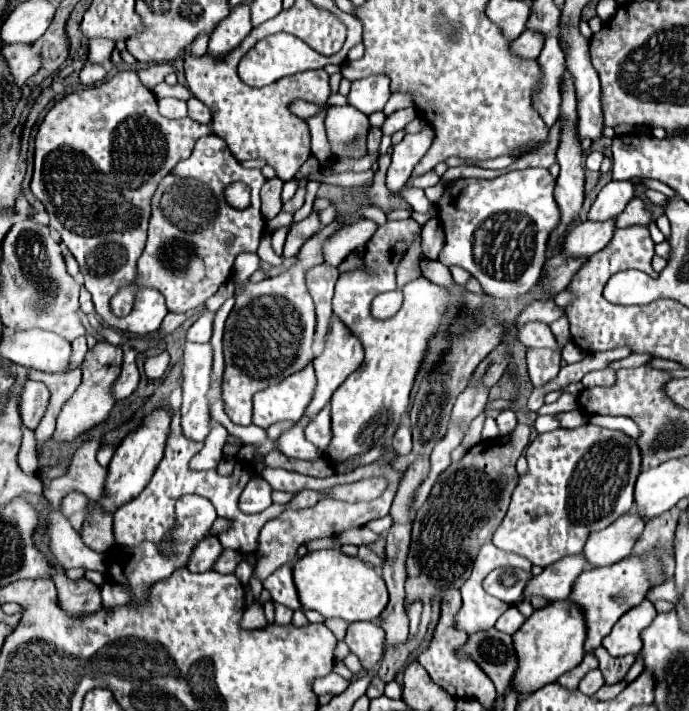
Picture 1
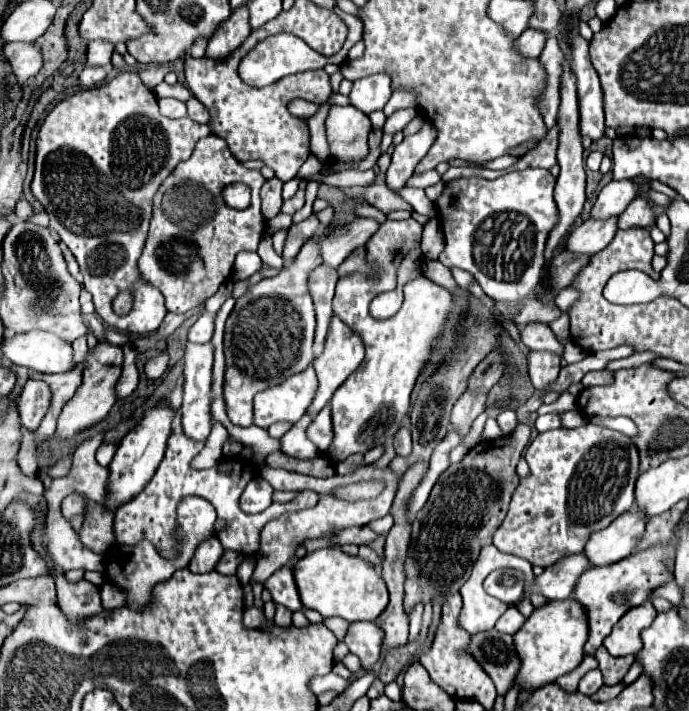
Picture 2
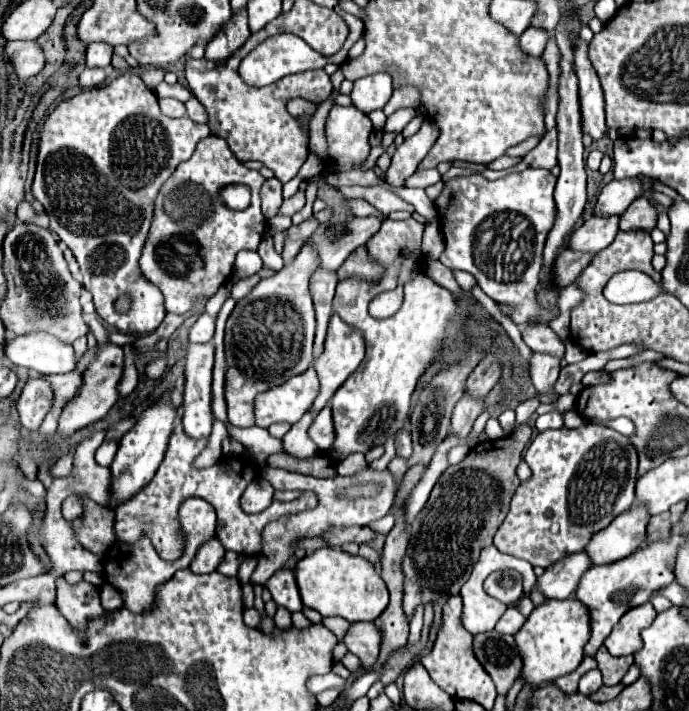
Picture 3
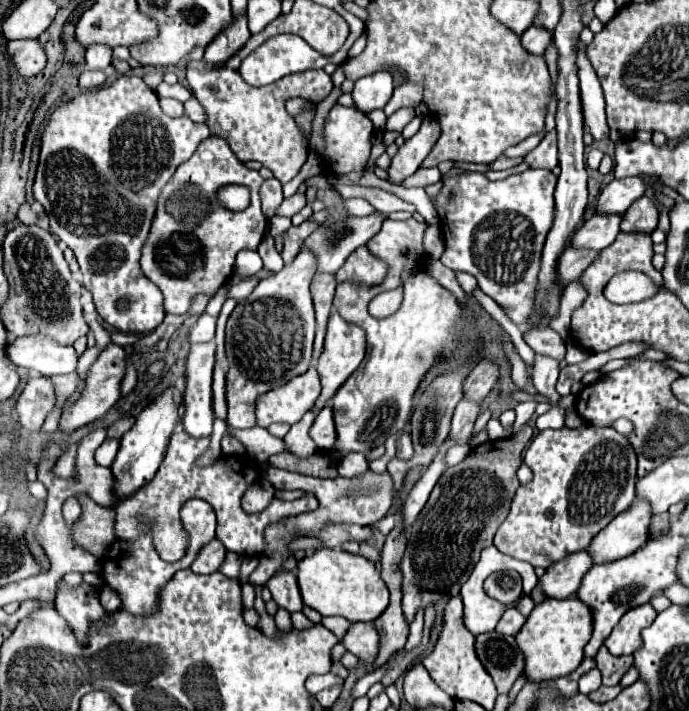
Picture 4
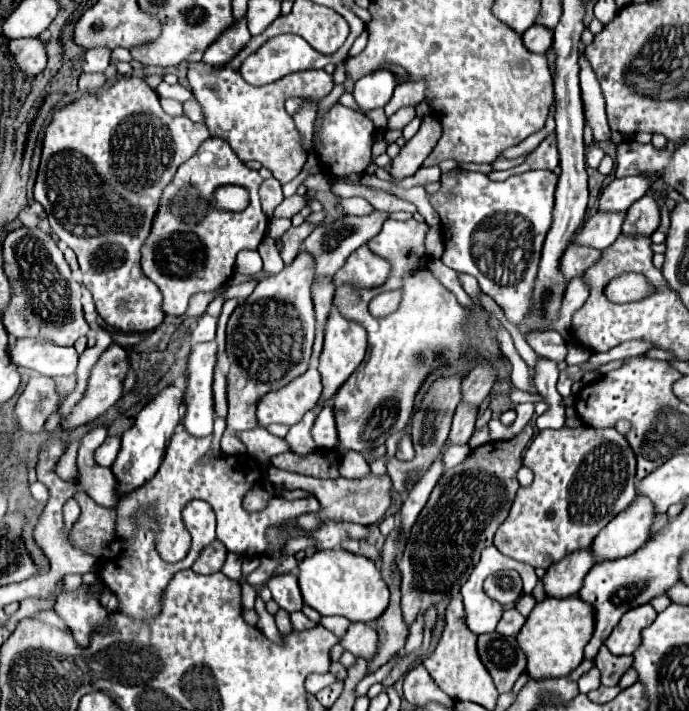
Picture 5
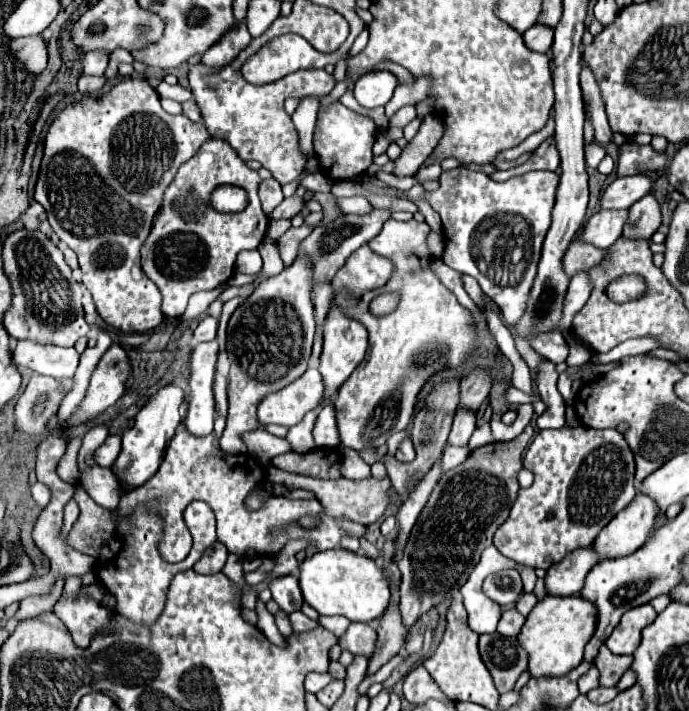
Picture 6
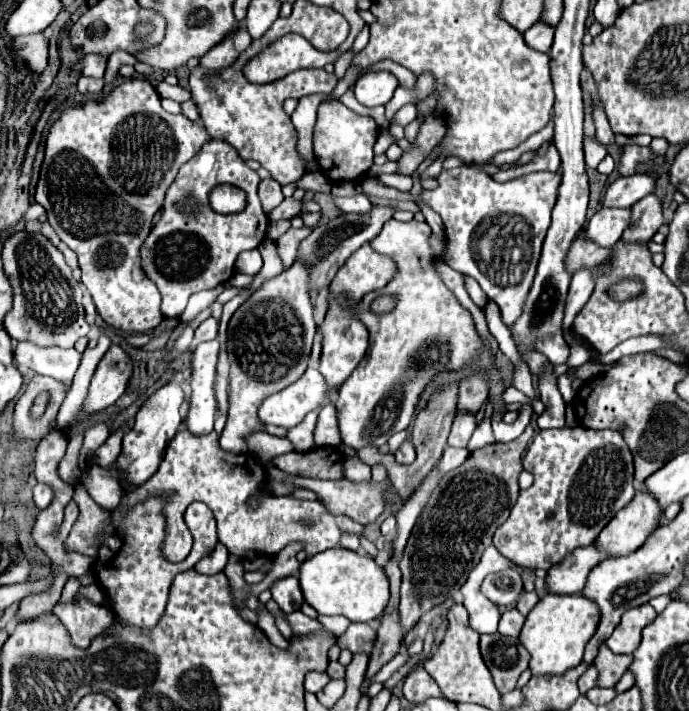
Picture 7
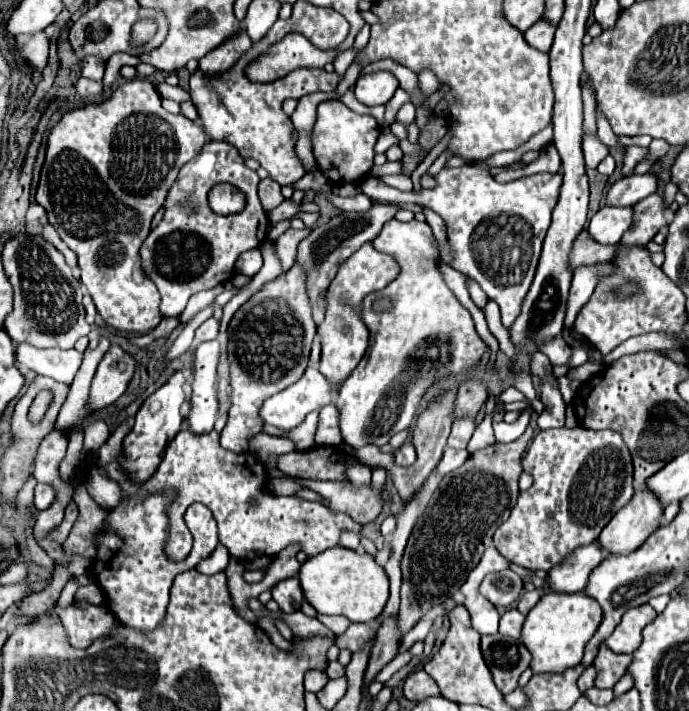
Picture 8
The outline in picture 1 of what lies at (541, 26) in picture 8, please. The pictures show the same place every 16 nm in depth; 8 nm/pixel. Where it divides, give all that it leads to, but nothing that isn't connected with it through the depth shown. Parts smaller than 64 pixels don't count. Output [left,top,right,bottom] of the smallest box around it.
[512,30,544,60]

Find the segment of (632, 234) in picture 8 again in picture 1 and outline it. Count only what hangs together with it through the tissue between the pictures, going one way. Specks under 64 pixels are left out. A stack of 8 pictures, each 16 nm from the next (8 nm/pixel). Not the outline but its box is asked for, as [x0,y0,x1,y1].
[616,198,652,228]

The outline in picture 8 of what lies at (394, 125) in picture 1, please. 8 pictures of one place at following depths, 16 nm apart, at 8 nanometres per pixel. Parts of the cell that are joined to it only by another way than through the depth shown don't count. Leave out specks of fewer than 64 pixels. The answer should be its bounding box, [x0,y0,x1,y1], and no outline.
[396,103,416,125]

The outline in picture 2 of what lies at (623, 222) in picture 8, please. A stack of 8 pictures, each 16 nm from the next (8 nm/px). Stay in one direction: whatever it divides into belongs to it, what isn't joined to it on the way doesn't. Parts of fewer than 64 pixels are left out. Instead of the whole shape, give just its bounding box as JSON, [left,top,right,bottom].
[564,218,616,254]

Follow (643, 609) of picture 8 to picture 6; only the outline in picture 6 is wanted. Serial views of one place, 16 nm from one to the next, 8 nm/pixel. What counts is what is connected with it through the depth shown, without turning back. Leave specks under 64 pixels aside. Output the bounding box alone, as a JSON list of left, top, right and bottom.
[606,604,656,654]

